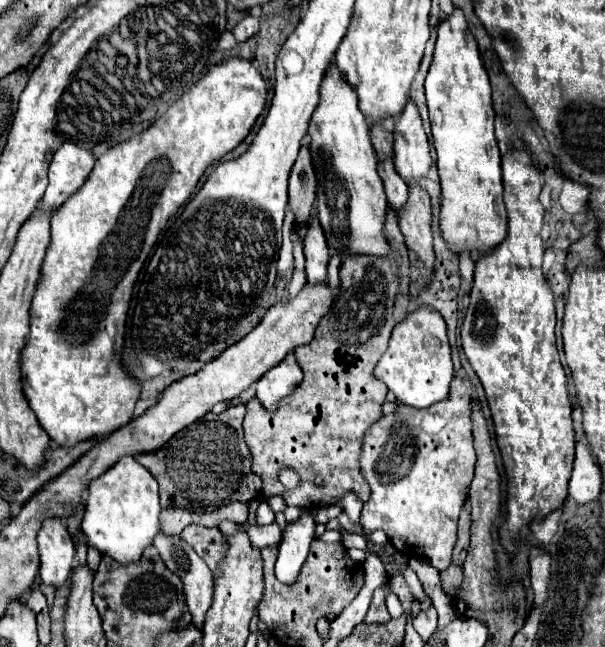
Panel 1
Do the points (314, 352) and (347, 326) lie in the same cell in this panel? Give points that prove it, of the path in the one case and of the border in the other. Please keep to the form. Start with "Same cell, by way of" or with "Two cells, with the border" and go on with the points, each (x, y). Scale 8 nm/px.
Same cell, by way of (330, 339)

